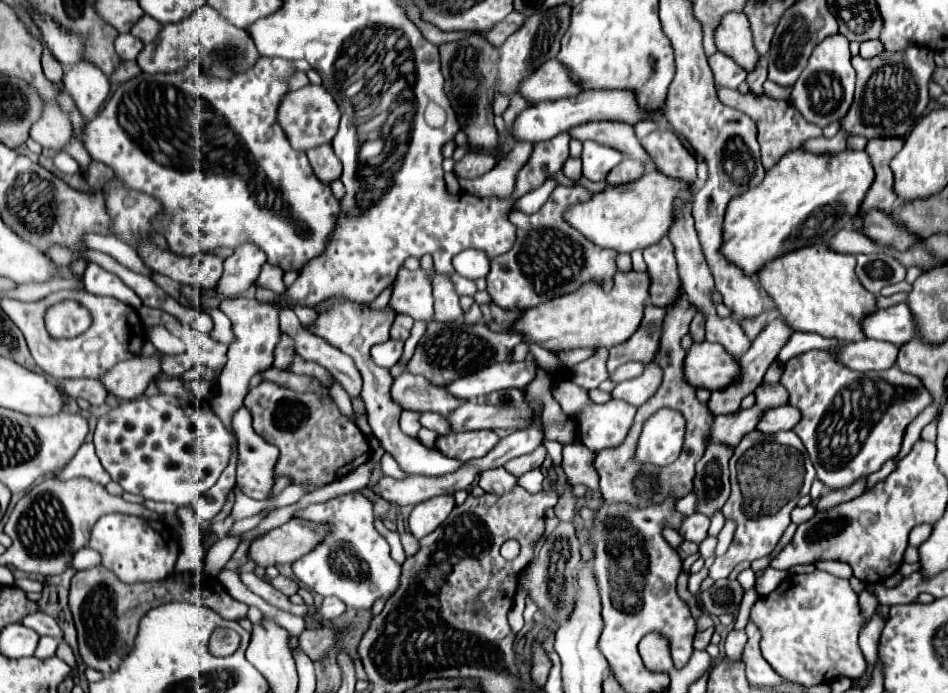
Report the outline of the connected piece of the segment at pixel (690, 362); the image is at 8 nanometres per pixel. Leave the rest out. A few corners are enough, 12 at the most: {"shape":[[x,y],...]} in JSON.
{"shape":[[692,344],[686,380],[710,390],[740,376],[738,358],[722,344]]}

